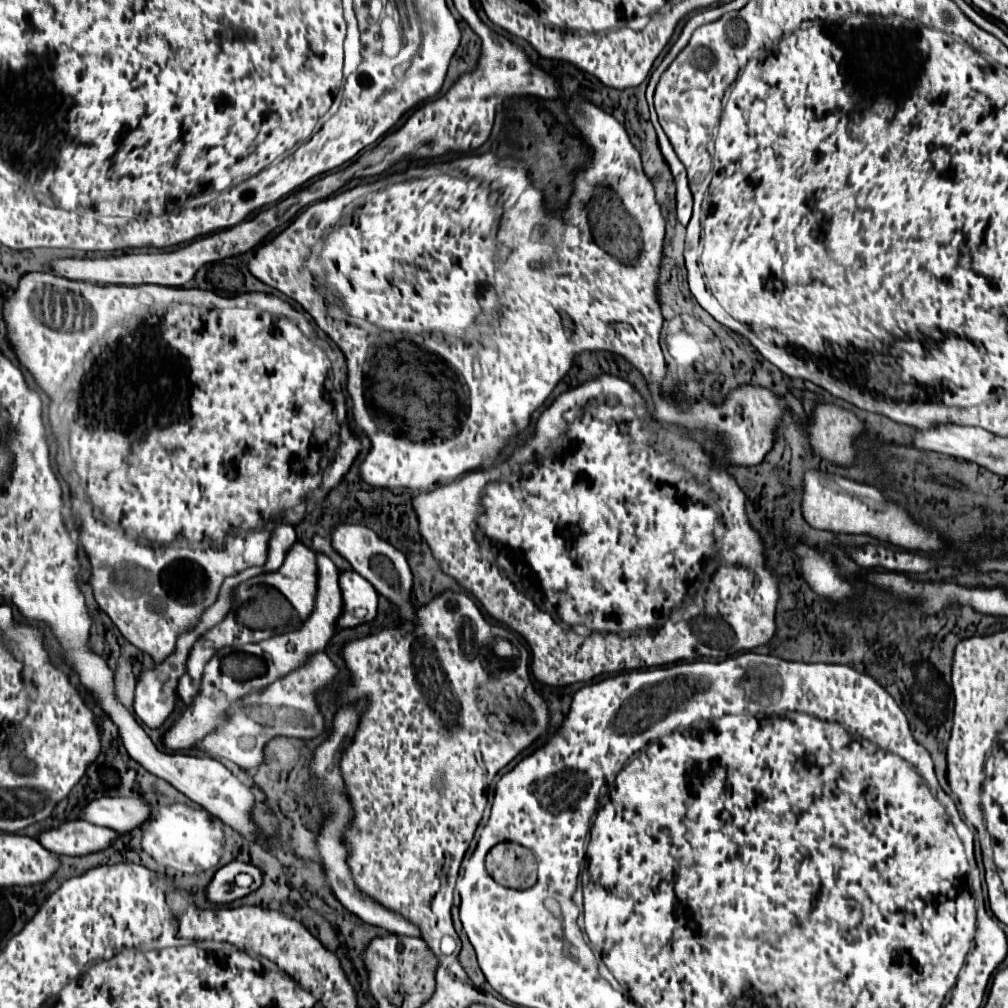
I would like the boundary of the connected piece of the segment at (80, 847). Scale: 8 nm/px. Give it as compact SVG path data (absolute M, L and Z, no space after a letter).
M84 820L62 822L56 828L44 830L36 836L36 840L54 854L68 854L68 856L84 856L90 852L104 850L118 832L88 824Z

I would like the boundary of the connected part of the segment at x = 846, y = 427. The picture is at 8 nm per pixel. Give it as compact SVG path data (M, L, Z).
M818 404L808 432L810 444L818 456L844 466L854 462L856 452L852 440L862 432L862 424L850 410L834 404Z

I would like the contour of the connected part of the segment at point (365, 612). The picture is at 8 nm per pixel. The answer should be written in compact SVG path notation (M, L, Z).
M354 570L340 572L338 580L340 580L340 592L342 592L344 606L336 620L336 630L374 620L376 608L378 608L378 596L376 596L374 586L366 582Z

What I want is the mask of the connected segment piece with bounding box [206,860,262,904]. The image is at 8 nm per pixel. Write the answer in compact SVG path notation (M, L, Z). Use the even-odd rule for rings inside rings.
M234 860L234 862L222 866L214 874L212 882L206 888L206 900L212 902L212 904L230 904L230 902L234 902L234 900L250 894L252 890L256 890L260 884L262 884L262 876L260 876L260 870L256 866ZM240 872L246 872L246 874L250 874L254 878L254 882L252 882L250 888L238 888L234 884L234 876L240 874Z

